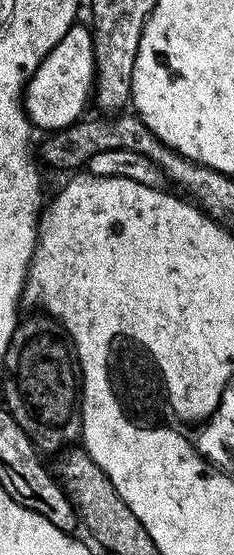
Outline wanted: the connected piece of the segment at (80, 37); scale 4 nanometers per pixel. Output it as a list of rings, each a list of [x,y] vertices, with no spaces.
[[[76,22],[71,29],[45,54],[41,66],[37,66],[35,73],[31,75],[31,81],[23,89],[21,101],[27,119],[36,129],[51,128],[58,130],[67,128],[71,124],[78,124],[83,112],[93,100],[95,87],[95,51],[91,41],[90,27],[85,23]]]

